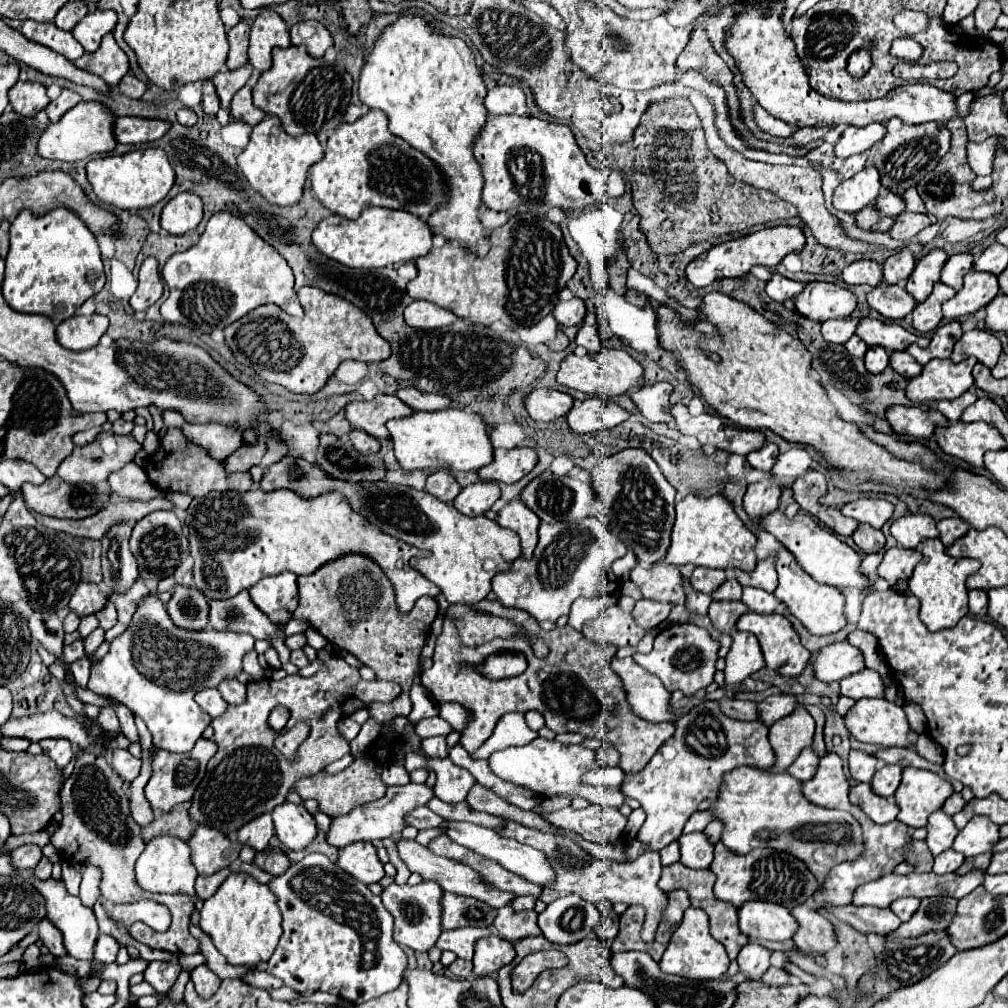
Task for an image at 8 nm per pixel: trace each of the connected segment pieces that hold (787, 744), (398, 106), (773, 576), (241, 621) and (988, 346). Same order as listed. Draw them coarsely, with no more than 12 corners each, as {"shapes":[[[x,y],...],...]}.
{"shapes":[[[803,706],[769,730],[777,762],[785,772],[811,744],[815,722]],[[419,16],[383,30],[365,106],[437,162],[433,236],[489,250],[473,144],[487,88],[469,46]],[[771,556],[753,572],[737,570],[741,586],[775,592],[777,570]],[[247,590],[233,600],[211,602],[209,626],[249,632],[267,640],[289,662],[285,632],[261,610]],[[969,330],[957,340],[951,362],[975,356],[997,364],[1001,342],[989,330]]]}

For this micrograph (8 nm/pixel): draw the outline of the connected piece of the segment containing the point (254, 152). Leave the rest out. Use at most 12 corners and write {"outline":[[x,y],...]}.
{"outline":[[277,116],[253,128],[237,164],[267,202],[301,200],[323,158],[315,134],[289,136]]}

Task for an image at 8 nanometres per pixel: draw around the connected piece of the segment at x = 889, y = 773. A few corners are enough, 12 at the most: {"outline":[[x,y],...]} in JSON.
{"outline":[[883,766],[871,788],[879,796],[893,796],[901,782],[901,766]]}

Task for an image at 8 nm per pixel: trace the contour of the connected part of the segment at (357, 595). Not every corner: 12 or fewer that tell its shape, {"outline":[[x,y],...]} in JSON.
{"outline":[[347,554],[297,578],[293,618],[351,652],[397,700],[371,704],[379,736],[411,712],[435,598],[409,614],[383,570]]}

